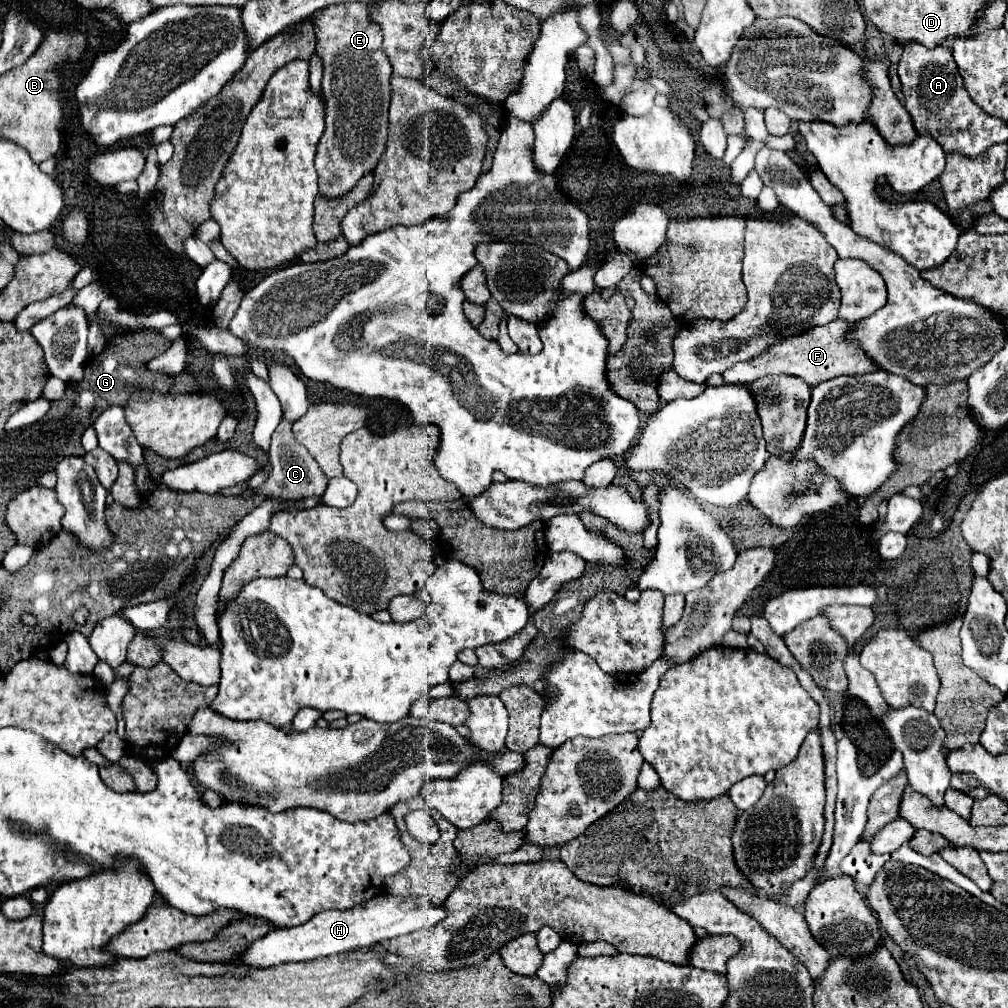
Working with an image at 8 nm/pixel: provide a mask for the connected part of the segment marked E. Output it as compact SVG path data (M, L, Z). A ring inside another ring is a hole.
M334 4L312 14L316 26L316 54L324 64L322 94L326 98L326 130L320 138L318 152L314 158L318 170L318 190L324 198L338 198L348 194L358 180L376 168L386 136L388 136L388 108L390 108L390 76L392 66L382 52L382 32L368 16L366 4Z

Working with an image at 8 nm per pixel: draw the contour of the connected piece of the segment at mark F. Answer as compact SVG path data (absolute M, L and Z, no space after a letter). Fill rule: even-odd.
M836 318L824 326L814 326L800 336L794 336L794 338L788 338L784 342L770 346L766 354L750 360L750 362L732 366L730 370L724 372L724 382L726 384L746 384L746 382L754 382L768 374L788 374L788 376L798 376L798 378L806 380L810 386L816 386L824 380L830 380L834 376L842 376L842 374L874 372L876 366L870 360L866 360L866 356L862 356L862 352L858 352L856 346L842 342L844 334L850 328L852 328L852 324L846 320L840 320L840 318Z

